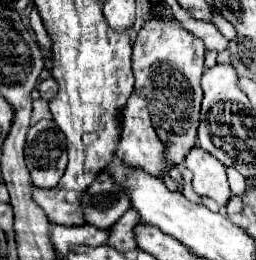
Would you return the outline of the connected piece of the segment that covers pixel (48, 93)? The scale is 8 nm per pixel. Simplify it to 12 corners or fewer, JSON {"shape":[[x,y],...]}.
{"shape":[[46,78],[40,84],[40,96],[52,100],[58,94],[58,82]]}

